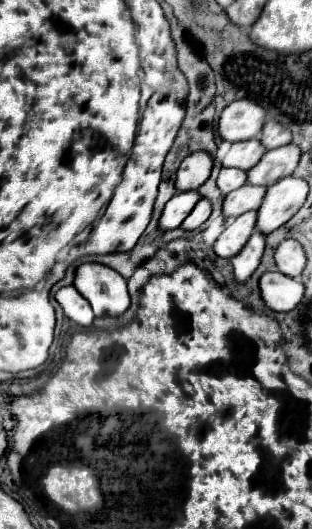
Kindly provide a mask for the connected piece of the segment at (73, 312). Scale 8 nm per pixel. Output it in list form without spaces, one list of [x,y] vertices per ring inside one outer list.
[[[72,285],[62,287],[54,297],[56,297],[56,301],[60,303],[64,315],[66,315],[70,321],[74,321],[74,323],[78,323],[78,325],[82,325],[82,327],[92,325],[92,321],[94,321],[94,311],[92,311],[90,303],[76,291],[76,287],[72,287]]]

